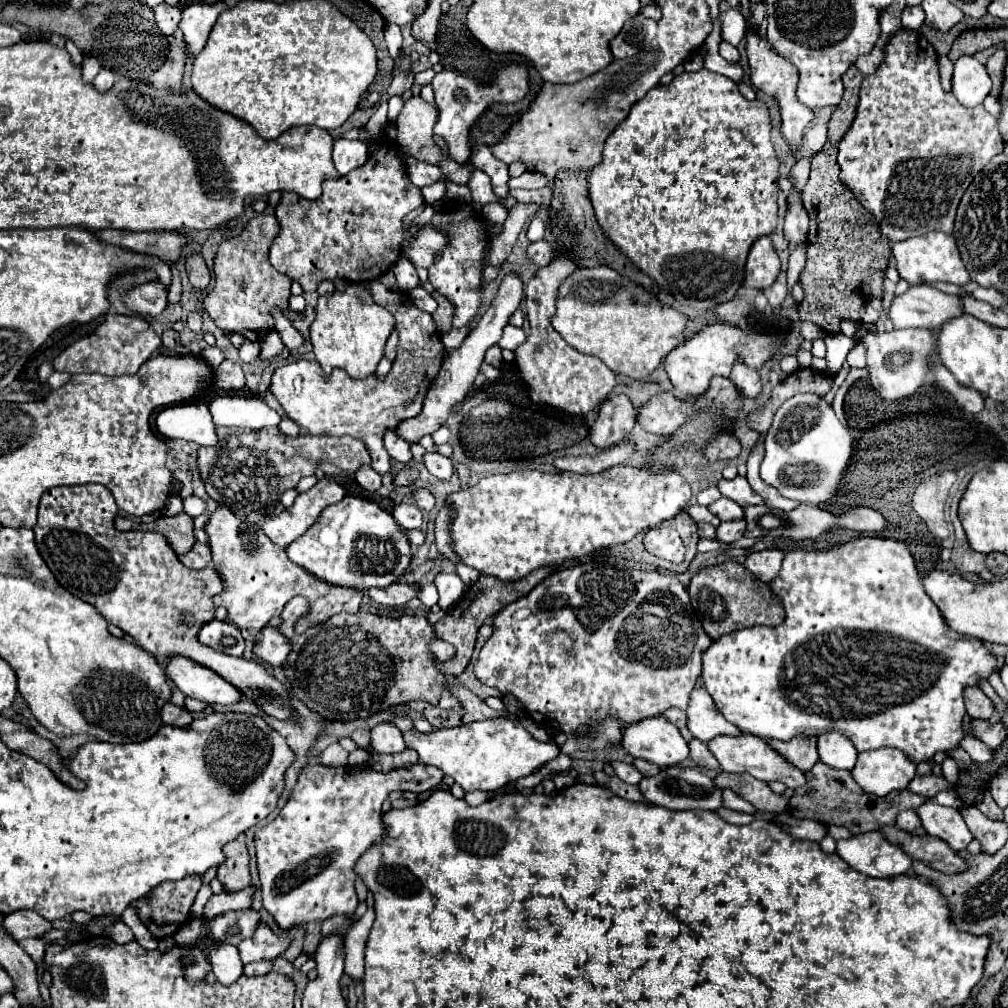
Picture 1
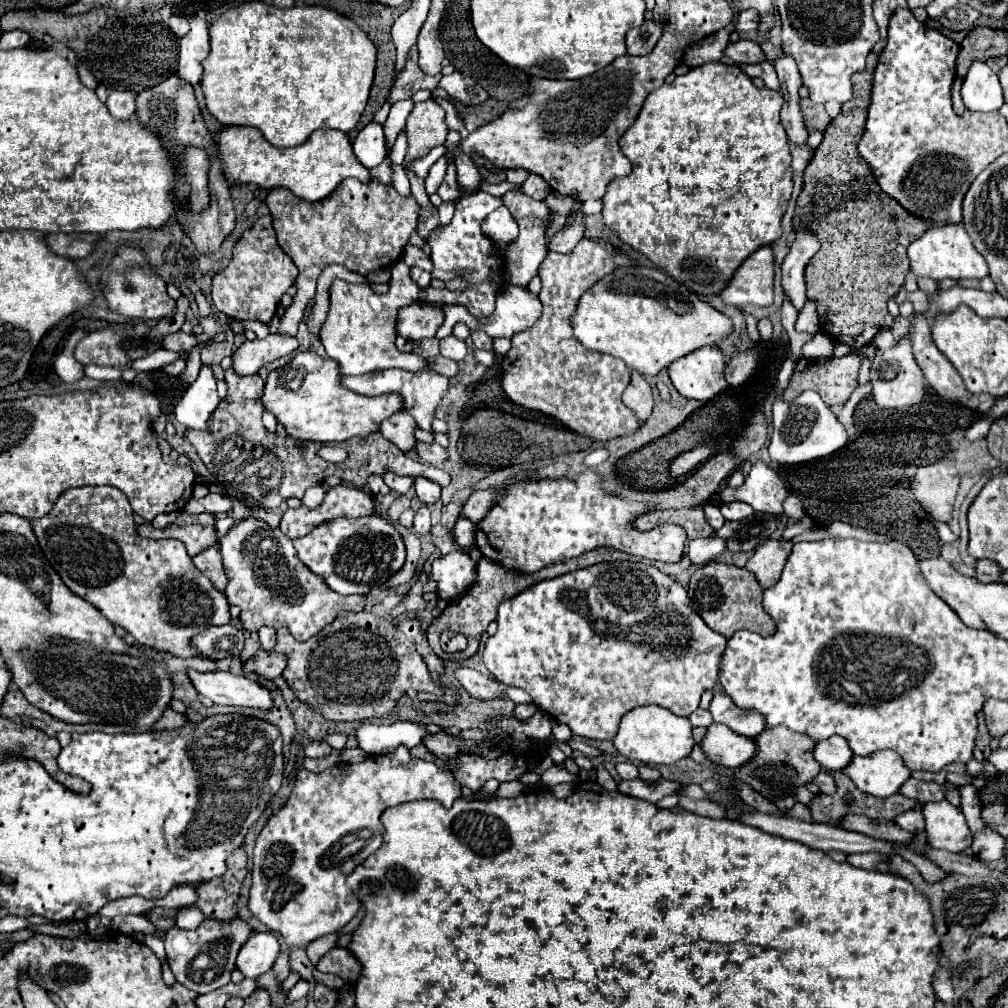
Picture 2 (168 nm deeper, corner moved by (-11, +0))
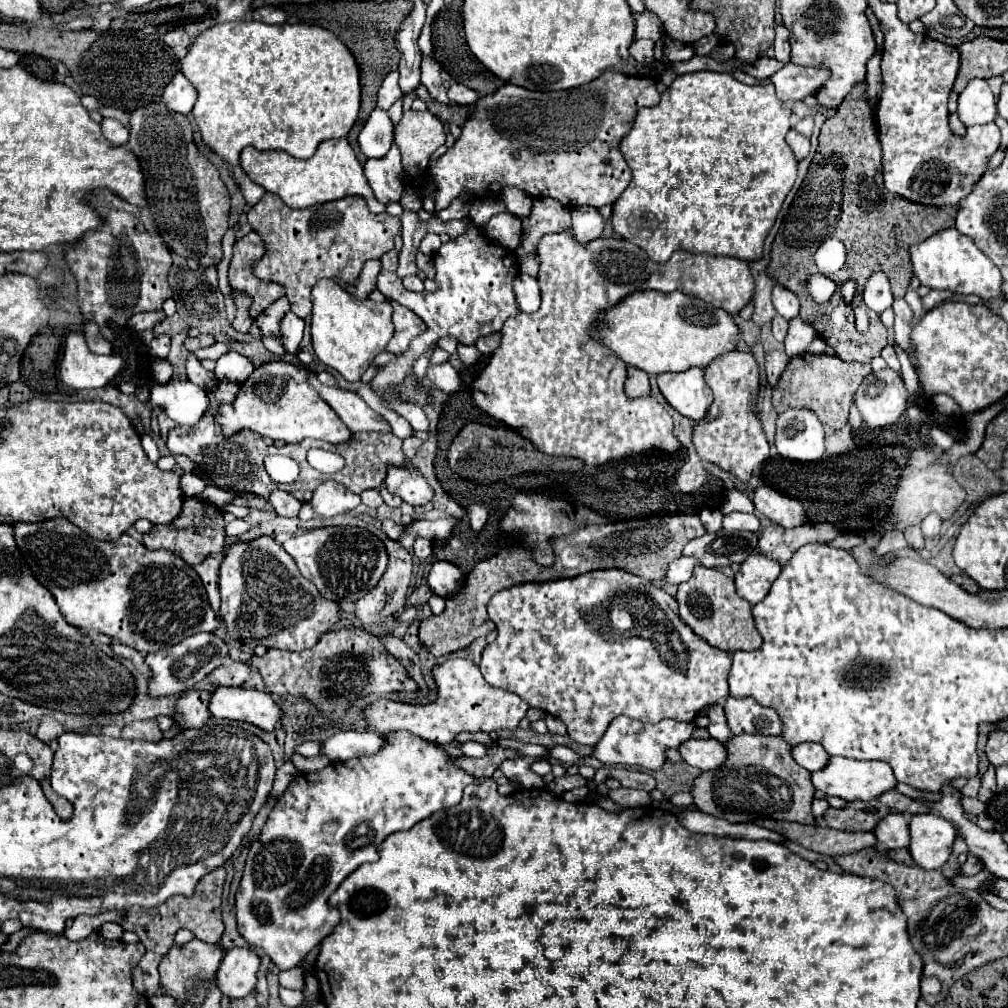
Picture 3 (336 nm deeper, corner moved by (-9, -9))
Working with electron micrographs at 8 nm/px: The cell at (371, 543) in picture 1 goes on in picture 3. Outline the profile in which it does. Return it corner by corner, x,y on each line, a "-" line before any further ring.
320,527
320,529
310,529
302,535
296,535
292,539
288,539
284,545
286,553
296,561
300,573
312,581
316,585
316,589
330,601
340,601
340,599
350,599
350,601
358,601
362,595
366,595
382,577
382,573
386,571
386,563
388,563
388,555
386,549
382,545
382,541
372,535
366,529
360,527

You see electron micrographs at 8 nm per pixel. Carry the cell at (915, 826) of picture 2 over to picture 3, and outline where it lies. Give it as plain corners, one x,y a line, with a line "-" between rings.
902,813
884,815
872,833
874,833
876,841
884,843
888,849
904,849
910,843
908,821
904,819

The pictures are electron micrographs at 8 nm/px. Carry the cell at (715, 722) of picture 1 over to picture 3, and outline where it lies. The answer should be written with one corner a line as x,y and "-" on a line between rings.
728,697
726,717
732,735
760,733
760,735
782,735
782,719
772,707
762,707
752,697

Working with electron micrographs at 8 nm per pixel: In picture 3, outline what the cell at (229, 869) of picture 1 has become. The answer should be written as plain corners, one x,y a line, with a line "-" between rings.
214,869
208,875
204,875
198,881
198,887
194,889
192,897
182,897
182,895
174,895
170,897
166,903
158,905
158,907
130,907
130,909
122,909
122,911
108,911
108,913
100,913
100,915
78,915
72,923
72,927
68,927
64,933
70,941
80,941
86,939
92,931
98,931
98,927
106,921
118,923
122,929
126,931
134,931
140,941
146,945
146,955
140,959
138,965
134,965
132,969
132,985
140,995
154,995
160,987
158,983
158,965
160,961
168,955
170,947
172,947
172,939
176,935
176,931
180,929
188,929
194,933
196,939
202,939
204,943
218,943
222,933
224,933
224,923
222,923
222,915
220,915
220,905
222,905
222,885
226,879
226,871

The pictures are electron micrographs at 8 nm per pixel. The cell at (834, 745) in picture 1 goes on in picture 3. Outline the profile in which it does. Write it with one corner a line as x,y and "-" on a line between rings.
798,743
792,745
792,757
798,765
802,765
808,771
818,771
826,765
828,755
822,745
818,743

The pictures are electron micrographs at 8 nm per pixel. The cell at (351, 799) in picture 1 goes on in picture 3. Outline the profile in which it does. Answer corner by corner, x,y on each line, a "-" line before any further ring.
394,731
386,737
384,745
380,747
380,751
376,751
374,755
364,755
362,759
350,759
350,761
338,761
338,763
330,763
326,765
324,769
320,771
314,771
310,773
310,781
306,777
294,777
290,781
290,785
286,787
284,795
276,801
274,809
270,811
268,815
268,821
264,823
262,827
262,833
258,835
258,839
250,845
250,853
248,853
248,859
246,859
246,867
244,867
244,875
240,879
240,885
238,885
238,891
236,891
236,919
238,919
238,931
242,933
242,937
254,945
254,947
260,947
270,959
272,963
278,967
278,969
292,969
300,963
300,959
310,953
336,925
338,925
338,909
330,907
328,905
328,897
338,889
338,885
356,869
360,867
362,863
366,861
376,861
378,859
378,845
382,843
382,839
386,839
390,833
396,833
396,831
406,831
410,827
414,827
414,823
418,823
420,819
426,819
428,815
432,815
434,811
438,809
448,809
456,803
460,803
462,799
462,789
468,785
468,783
474,783
476,777
472,777
470,773
466,773
464,769
456,767
450,759
450,755
436,743
430,743
410,731

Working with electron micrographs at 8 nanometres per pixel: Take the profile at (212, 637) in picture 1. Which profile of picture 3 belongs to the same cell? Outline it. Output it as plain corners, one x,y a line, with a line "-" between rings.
198,633
198,635
182,639
180,643
176,643
170,649
148,653
144,657
148,667
152,669
152,675
148,681
148,697
160,699
160,697
178,695
178,693
184,693
184,691
196,687
214,667
222,665
226,661
226,657
228,657
228,647
214,633

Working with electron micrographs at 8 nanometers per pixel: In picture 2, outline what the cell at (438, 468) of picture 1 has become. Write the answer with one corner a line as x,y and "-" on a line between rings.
436,442
434,444
418,444
418,454
420,454
420,458
426,462
426,464
430,464
430,466
444,466
446,464
446,460
448,460
448,452
442,448
442,446
438,446

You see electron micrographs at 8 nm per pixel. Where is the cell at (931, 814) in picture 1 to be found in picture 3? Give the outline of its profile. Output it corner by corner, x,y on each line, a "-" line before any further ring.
924,813
914,815
910,821
910,855
914,863
926,871
940,869
952,851
952,843
956,839
954,827
946,823
946,819

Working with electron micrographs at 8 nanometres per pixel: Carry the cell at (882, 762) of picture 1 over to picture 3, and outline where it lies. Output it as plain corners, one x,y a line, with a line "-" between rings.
830,757
824,769
812,773
812,785
816,789
818,799
826,799
830,795
842,797
846,801
870,801
882,795
888,789
894,789
896,779
894,773
890,771
888,763
882,761
858,761
858,759
848,759
848,757

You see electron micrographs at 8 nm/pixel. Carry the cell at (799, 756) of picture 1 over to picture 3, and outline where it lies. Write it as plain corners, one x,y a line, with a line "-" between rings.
746,733
732,735
724,747
726,761
718,769
704,771
694,779
690,793
698,811
722,817
730,823
754,823
762,815
776,821
816,825
816,819
810,811
814,799
810,773
794,763
790,745
782,737

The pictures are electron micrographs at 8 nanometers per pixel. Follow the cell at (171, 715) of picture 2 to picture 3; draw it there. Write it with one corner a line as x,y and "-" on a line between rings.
146,719
146,721
128,723
122,729
120,737
124,737
124,739
140,739
140,741
160,741
162,731
158,729
158,723
154,719

